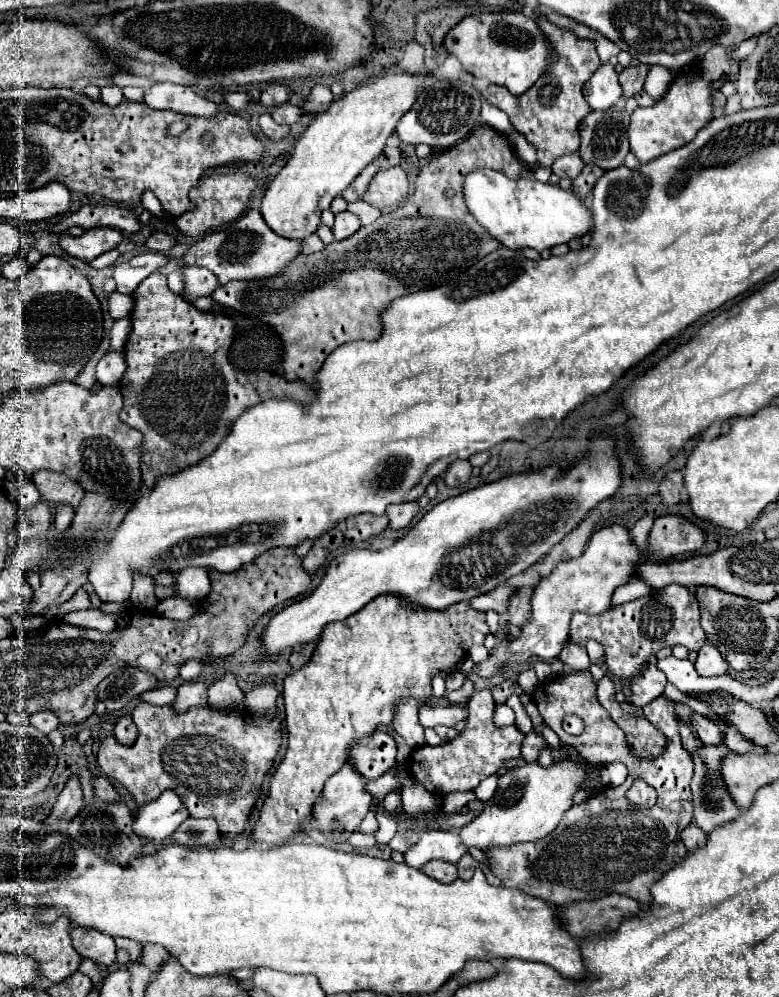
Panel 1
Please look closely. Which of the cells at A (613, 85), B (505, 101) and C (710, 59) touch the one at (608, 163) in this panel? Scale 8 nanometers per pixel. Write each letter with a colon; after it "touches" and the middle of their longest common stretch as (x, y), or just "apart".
A: touches (606, 109)
B: touches (579, 132)
C: touches (627, 133)

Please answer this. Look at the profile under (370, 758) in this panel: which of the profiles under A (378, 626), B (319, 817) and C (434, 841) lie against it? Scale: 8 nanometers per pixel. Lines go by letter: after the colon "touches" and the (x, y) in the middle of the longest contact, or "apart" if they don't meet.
A: touches (359, 738)
B: touches (356, 772)
C: apart

